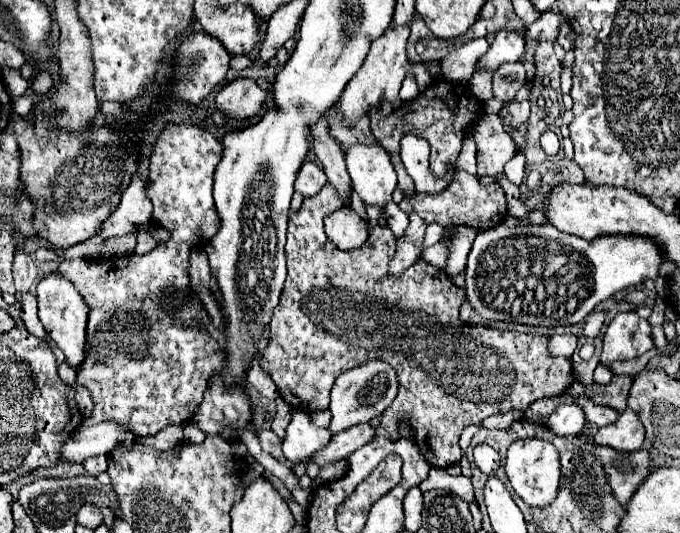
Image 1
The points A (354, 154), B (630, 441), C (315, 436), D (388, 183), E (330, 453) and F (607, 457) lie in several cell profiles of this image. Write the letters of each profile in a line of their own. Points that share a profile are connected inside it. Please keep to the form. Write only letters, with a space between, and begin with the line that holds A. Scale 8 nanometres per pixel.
A D
B
C
E
F

